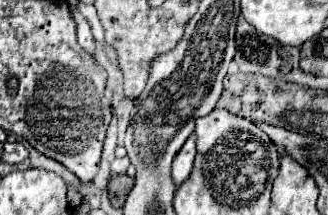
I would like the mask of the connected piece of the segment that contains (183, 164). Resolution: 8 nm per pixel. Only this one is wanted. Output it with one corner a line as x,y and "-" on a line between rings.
191,134
187,138
187,142
183,144
183,148
177,152
177,156
173,160
173,180
177,186
189,178
193,160
195,160
195,134

